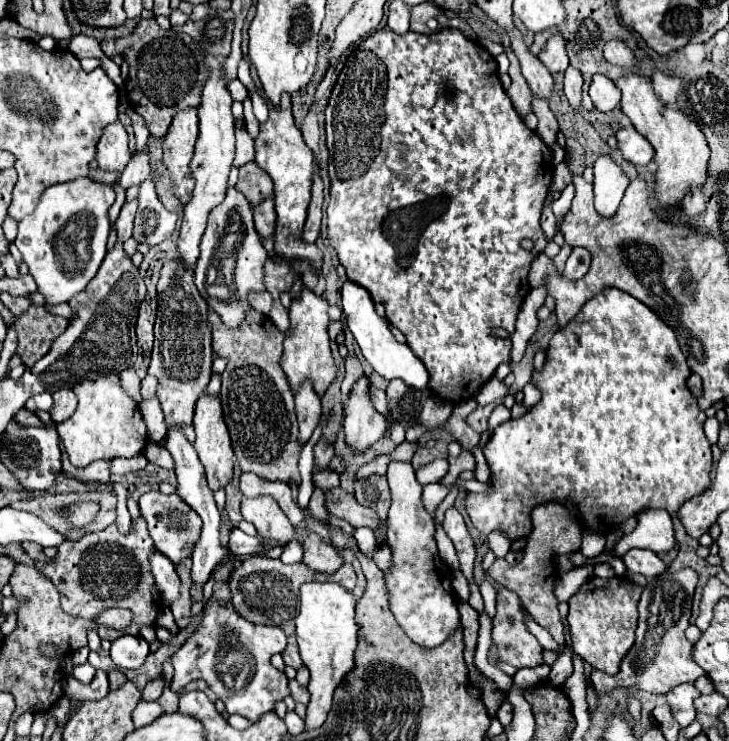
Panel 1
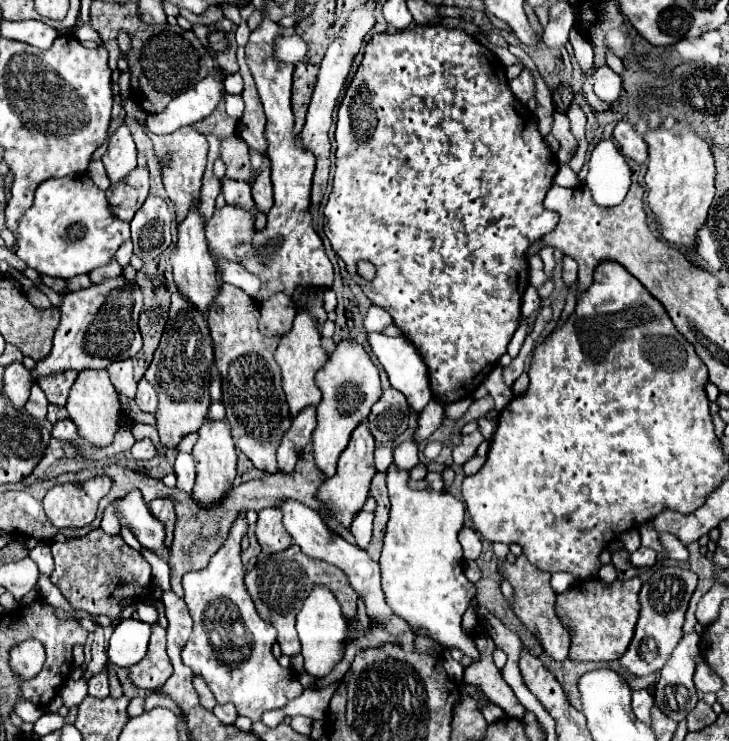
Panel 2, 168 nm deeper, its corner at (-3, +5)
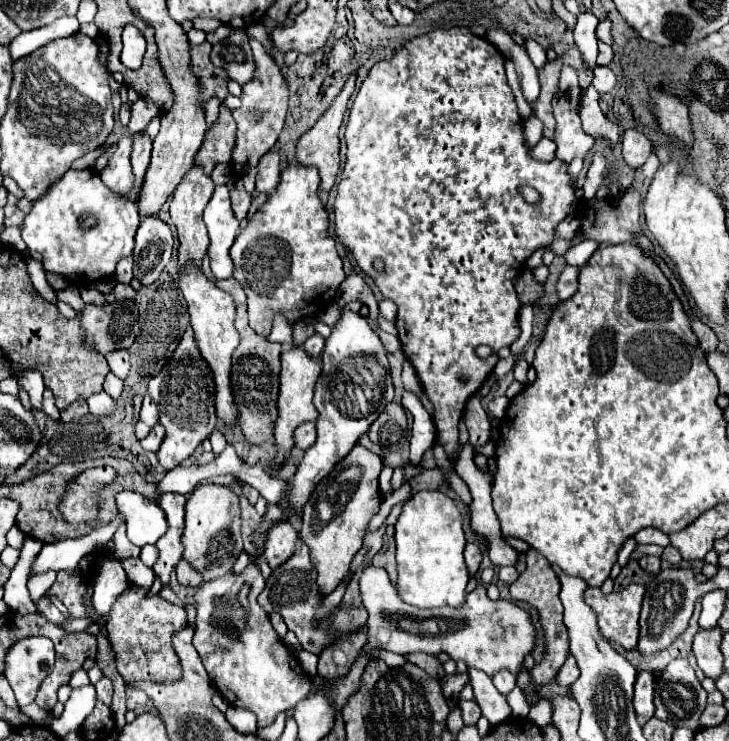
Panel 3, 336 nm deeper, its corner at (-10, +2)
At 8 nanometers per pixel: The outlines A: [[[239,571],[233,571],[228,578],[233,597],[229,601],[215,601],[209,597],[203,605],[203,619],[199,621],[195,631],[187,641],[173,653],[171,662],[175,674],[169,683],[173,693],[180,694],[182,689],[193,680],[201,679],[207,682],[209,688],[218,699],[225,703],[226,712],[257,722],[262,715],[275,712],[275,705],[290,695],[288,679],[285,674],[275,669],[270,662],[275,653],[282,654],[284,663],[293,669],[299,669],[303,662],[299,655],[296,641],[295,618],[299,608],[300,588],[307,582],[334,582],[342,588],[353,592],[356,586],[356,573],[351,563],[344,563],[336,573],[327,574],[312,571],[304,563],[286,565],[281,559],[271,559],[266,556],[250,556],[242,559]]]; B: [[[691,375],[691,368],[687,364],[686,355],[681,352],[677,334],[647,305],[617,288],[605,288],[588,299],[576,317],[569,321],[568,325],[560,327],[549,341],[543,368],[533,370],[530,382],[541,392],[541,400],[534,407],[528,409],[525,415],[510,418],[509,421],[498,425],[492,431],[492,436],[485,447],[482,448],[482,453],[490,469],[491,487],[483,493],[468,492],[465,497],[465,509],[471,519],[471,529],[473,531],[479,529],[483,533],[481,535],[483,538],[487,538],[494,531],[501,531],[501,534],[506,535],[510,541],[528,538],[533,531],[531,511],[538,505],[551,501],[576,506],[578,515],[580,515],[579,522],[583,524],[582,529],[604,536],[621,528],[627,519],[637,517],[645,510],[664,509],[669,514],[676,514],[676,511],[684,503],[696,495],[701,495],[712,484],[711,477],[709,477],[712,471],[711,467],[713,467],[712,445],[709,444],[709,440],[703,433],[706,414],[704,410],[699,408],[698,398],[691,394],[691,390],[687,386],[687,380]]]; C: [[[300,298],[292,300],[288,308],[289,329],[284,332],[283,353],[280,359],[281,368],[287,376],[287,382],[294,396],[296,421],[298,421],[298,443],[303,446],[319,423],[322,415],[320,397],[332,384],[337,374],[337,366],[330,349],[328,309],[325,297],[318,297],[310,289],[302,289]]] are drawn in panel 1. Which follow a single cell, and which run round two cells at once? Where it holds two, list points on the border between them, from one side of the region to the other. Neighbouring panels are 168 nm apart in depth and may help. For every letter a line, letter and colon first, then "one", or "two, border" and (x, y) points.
A: two, border (230, 600), (234, 609), (246, 620), (274, 625), (285, 634), (286, 644), (282, 653)
B: one
C: two, border (296, 394), (296, 391), (307, 380), (319, 398)

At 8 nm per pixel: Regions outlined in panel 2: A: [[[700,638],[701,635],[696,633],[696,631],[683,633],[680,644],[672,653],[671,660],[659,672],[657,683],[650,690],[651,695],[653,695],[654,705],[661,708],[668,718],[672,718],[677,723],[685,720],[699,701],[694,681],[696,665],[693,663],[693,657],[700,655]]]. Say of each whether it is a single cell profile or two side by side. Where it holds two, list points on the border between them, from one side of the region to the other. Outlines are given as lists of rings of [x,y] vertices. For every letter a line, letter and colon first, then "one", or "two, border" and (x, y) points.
A: one

